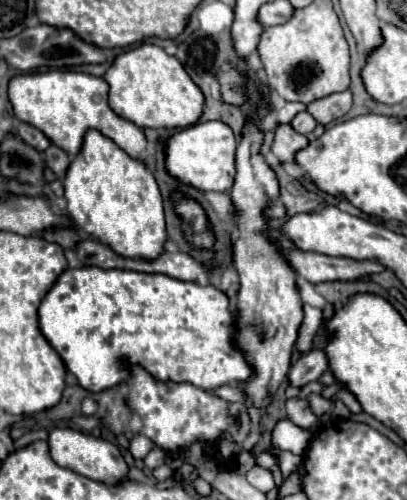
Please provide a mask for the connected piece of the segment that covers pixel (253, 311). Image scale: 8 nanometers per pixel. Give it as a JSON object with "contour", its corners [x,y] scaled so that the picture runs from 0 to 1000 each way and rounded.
{"contour":[[[607,252],[582,296],[582,352],[568,380],[572,408],[587,420],[587,480],[577,484],[577,536],[587,548],[582,620],[577,620],[577,692],[597,704],[622,736],[622,756],[587,768],[587,780],[627,816],[656,816],[710,744],[715,704],[730,680],[730,660],[744,640],[740,596],[720,536],[686,512],[681,492],[661,484],[651,464],[646,412],[686,392],[686,368],[671,340],[636,308],[646,268]]]}

